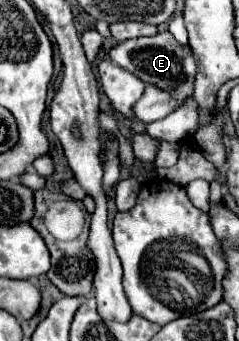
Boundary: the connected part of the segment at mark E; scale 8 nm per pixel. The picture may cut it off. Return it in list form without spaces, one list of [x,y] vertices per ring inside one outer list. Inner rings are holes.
[[[169,30],[149,38],[131,38],[131,40],[117,42],[109,50],[109,58],[117,66],[133,72],[145,84],[153,84],[165,92],[171,92],[173,98],[177,100],[177,108],[183,106],[187,98],[193,98],[193,82],[197,74],[197,62],[193,58],[193,50],[187,44],[185,46],[179,44]]]

